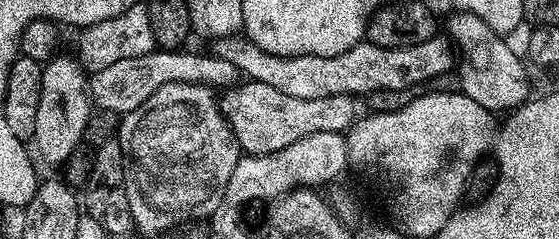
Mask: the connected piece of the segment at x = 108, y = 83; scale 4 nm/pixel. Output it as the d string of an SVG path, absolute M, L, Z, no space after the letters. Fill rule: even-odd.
M154 50L150 54L142 54L142 58L122 58L122 62L114 62L102 70L92 72L90 92L95 107L123 114L142 106L142 102L146 102L154 90L167 84L203 84L205 88L223 90L241 83L240 71L231 62L226 62L226 58L218 58L207 51L188 51Z

